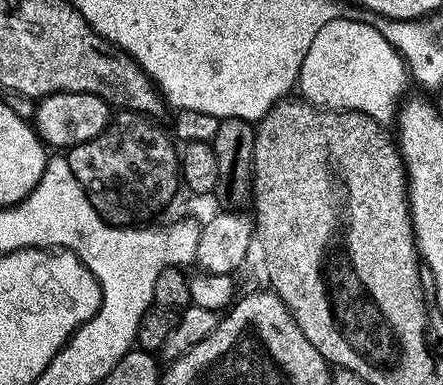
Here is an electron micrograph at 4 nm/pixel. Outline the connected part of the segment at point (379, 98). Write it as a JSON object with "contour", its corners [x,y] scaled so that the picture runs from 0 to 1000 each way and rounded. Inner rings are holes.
{"contour":[[[761,44],[720,91],[711,91],[711,104],[702,109],[702,122],[693,130],[693,153],[688,156],[688,179],[693,200],[698,190],[698,242],[693,257],[704,273],[722,273],[727,283],[754,281],[756,265],[747,255],[725,257],[725,229],[743,231],[749,221],[770,221],[770,283],[790,283],[804,294],[826,294],[837,309],[847,309],[862,330],[876,327],[894,306],[901,291],[901,275],[907,270],[914,242],[914,210],[919,213],[919,182],[914,158],[896,140],[896,127],[817,55],[795,55],[781,44]]]}

